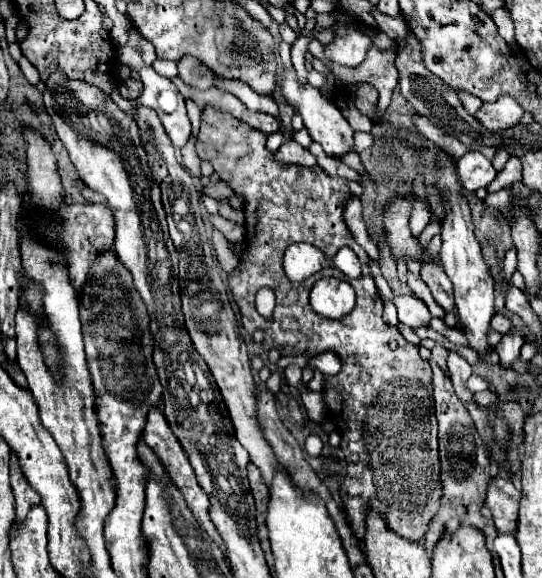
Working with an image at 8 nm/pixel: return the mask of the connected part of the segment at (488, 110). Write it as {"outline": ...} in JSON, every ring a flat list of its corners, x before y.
{"outline":[[504,95,502,99,494,103,482,103,482,107,474,113,474,117,490,131,490,133,500,133,508,127,514,127,520,117,522,117,522,107,514,103,514,97]]}

